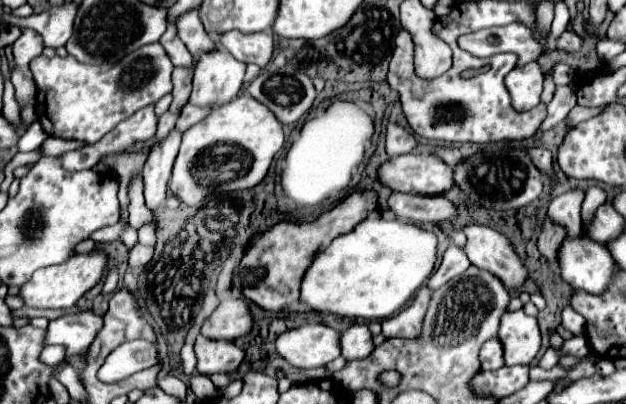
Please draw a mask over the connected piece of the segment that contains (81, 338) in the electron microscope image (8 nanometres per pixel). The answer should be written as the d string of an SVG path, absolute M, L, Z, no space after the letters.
M93 311L69 313L49 321L47 343L65 345L69 355L73 355L75 351L87 347L95 339L101 327L103 327L103 319L95 319Z

